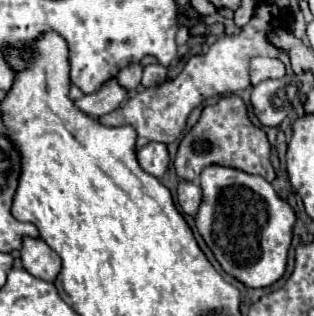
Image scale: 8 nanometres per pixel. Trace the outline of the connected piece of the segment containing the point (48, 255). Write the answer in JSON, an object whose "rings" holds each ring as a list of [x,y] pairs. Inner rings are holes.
{"rings":[[[25,239],[21,249],[23,267],[37,279],[55,281],[61,271],[61,259],[43,239]]]}

